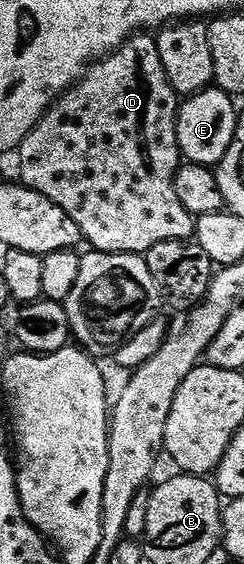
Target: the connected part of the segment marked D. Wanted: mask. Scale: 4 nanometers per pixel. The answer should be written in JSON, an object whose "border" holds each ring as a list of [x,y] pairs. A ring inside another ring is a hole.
{"border":[[[139,32],[118,47],[113,54],[93,63],[90,69],[51,105],[46,114],[38,121],[34,131],[23,140],[20,147],[22,154],[21,185],[30,190],[40,192],[40,196],[48,196],[52,204],[64,208],[72,220],[76,220],[76,228],[80,228],[83,239],[91,242],[93,249],[100,254],[140,254],[145,255],[156,244],[161,242],[180,242],[195,237],[195,215],[189,214],[180,204],[180,196],[176,196],[174,177],[178,175],[178,167],[183,161],[181,150],[178,149],[178,111],[180,109],[180,95],[174,91],[168,80],[168,72],[164,72],[164,64],[160,60],[158,40],[153,33]]]}

